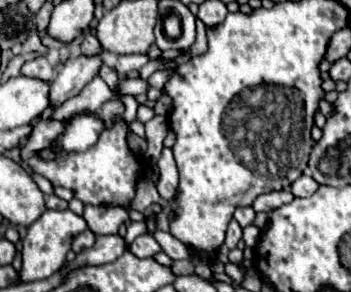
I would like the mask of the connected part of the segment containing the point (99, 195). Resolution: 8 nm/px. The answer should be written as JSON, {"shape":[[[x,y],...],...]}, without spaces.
{"shape":[[[114,121],[112,127],[104,127],[96,145],[84,153],[64,153],[56,161],[40,161],[32,157],[32,171],[44,175],[54,187],[66,187],[74,191],[74,197],[84,205],[106,205],[106,207],[128,207],[136,195],[136,183],[146,173],[148,165],[140,161],[128,145],[128,123]]]}

